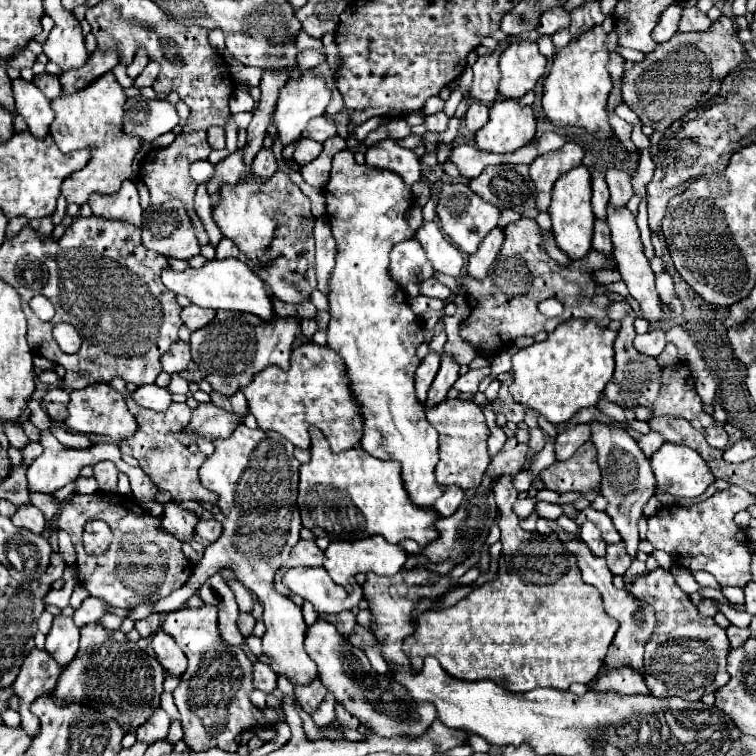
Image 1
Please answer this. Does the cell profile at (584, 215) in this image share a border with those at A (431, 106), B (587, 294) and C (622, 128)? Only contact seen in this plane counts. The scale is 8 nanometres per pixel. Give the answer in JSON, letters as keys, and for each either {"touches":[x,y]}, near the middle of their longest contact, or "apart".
{"A":"apart","B":{"touches":[583,256]},"C":"apart"}

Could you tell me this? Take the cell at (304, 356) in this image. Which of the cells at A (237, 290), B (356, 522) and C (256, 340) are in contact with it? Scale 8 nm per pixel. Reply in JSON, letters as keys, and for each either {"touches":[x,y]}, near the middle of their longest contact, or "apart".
{"A":"apart","B":{"touches":[326,440]},"C":{"touches":[269,366]}}

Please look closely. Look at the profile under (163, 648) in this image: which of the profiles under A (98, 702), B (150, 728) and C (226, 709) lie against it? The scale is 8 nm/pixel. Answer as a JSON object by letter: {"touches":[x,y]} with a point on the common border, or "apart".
{"A":{"touches":[160,664]},"B":"apart","C":{"touches":[179,647]}}

